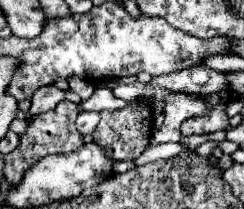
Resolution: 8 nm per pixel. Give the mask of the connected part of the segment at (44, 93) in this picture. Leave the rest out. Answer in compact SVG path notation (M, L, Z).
M44 86L38 88L32 96L32 106L28 110L28 116L38 116L44 114L46 110L52 110L58 102L64 100L64 92L58 90L56 86Z

